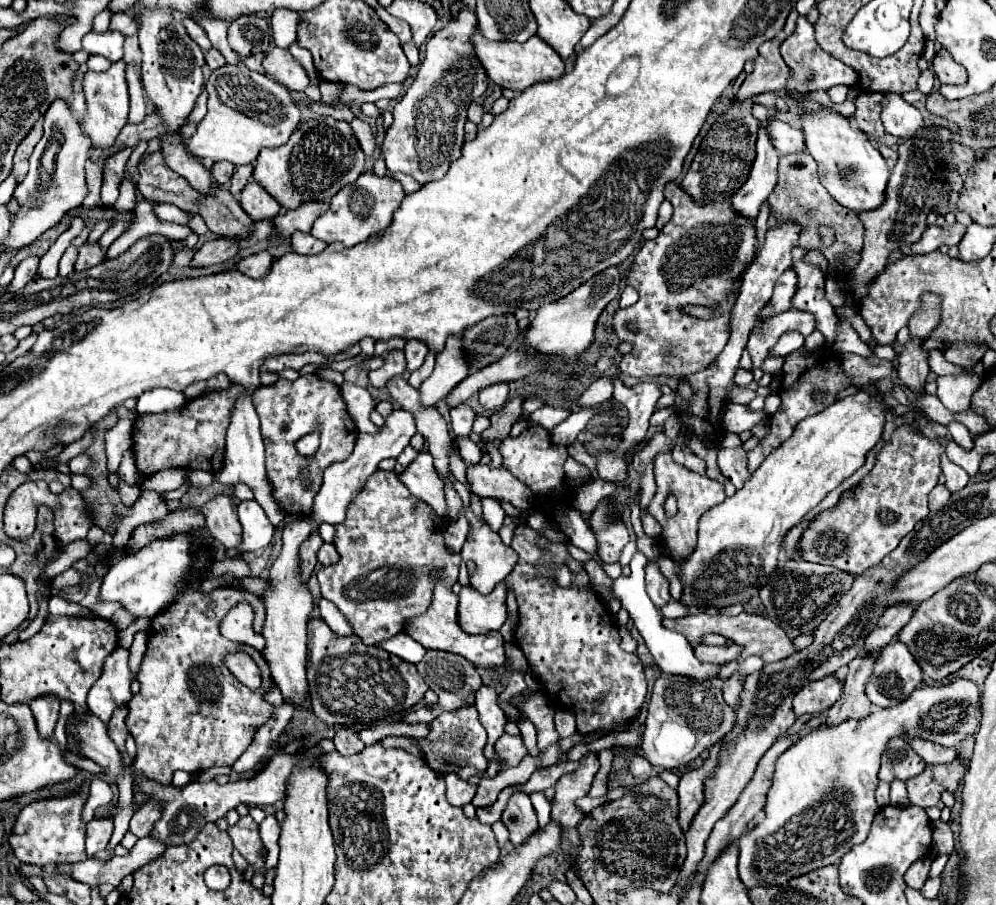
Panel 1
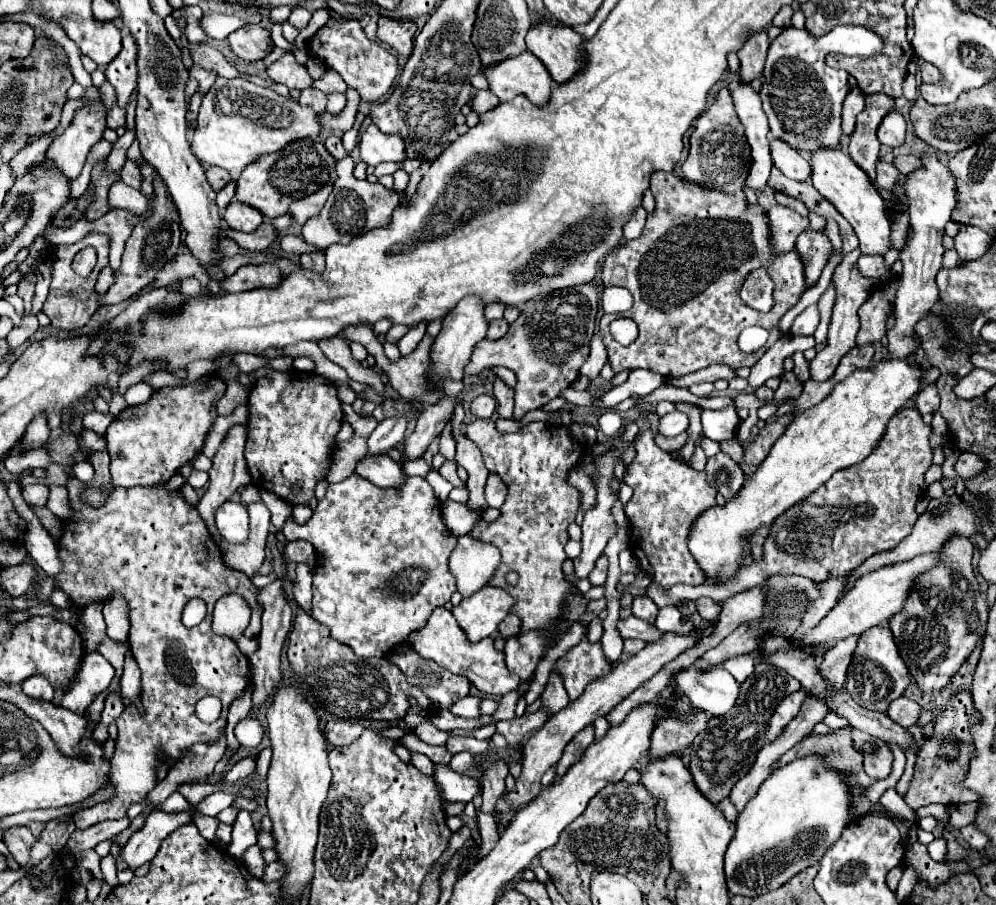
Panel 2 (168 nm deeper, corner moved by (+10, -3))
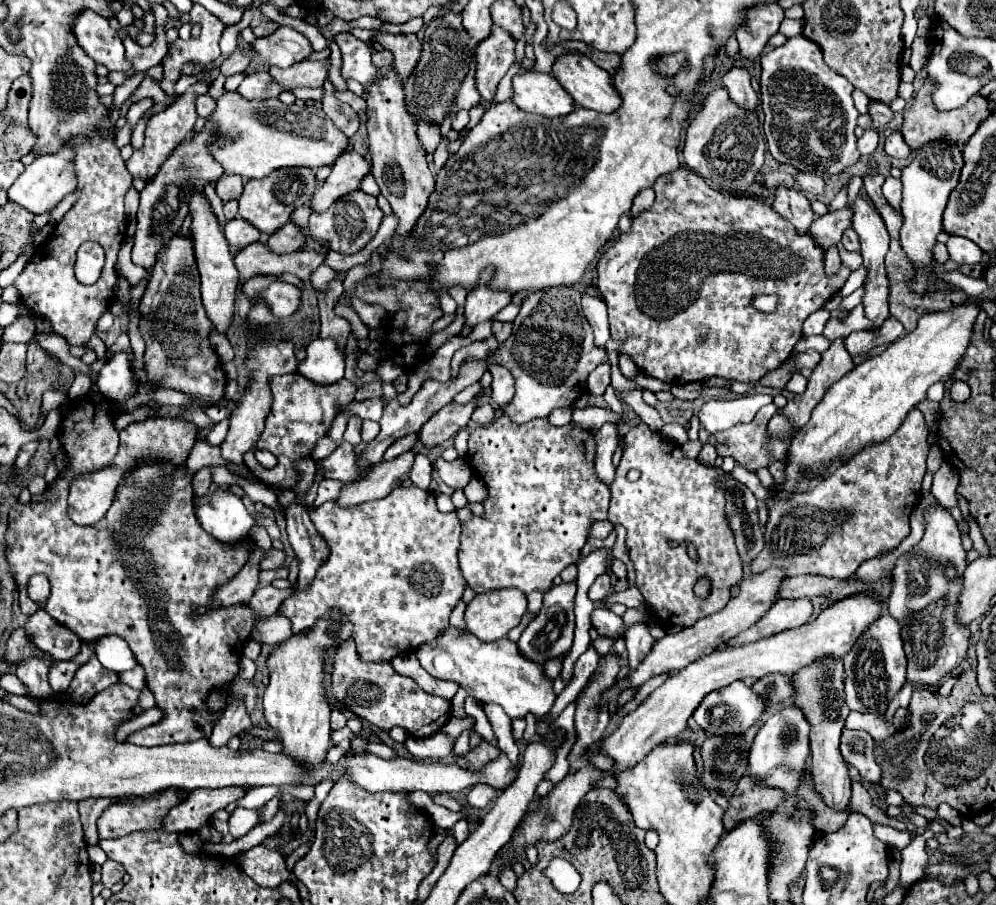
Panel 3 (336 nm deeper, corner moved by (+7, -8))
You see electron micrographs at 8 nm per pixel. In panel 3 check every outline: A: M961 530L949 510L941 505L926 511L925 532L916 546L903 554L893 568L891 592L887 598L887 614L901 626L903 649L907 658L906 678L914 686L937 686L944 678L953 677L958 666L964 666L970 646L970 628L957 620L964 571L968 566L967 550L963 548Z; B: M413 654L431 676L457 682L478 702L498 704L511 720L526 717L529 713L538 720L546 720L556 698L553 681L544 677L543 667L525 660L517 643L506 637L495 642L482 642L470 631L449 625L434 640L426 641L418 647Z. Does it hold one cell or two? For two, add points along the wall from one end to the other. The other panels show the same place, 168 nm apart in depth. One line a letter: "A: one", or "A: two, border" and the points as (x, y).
A: one
B: one

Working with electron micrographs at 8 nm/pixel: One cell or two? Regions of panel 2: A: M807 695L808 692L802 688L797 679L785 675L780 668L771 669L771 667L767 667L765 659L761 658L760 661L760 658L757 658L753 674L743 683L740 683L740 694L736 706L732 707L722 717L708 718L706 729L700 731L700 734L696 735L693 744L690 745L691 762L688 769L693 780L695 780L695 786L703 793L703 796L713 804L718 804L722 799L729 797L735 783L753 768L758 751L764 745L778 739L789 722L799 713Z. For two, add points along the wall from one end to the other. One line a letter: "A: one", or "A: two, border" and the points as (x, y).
A: two, border (802, 688), (787, 694), (768, 718), (767, 729), (764, 734), (766, 743)

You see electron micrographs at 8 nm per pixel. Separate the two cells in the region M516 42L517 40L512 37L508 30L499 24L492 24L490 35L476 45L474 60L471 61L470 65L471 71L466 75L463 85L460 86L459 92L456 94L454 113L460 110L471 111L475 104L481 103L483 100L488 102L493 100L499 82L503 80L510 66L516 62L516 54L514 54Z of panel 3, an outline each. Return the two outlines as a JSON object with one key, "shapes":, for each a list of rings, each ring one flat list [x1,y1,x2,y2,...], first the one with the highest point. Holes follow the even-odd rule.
{"shapes":[[[493,23,490,35,476,45,475,86,483,100,488,102,493,100,499,82,503,80,510,66,516,62,514,54,516,42,508,30]],[[474,60,471,61,470,67,471,71,469,71,468,75,466,75,466,79,464,80,463,85,460,86,459,92,456,94,454,113,459,112,460,110,471,111,475,104,481,103,483,101,475,86]]]}

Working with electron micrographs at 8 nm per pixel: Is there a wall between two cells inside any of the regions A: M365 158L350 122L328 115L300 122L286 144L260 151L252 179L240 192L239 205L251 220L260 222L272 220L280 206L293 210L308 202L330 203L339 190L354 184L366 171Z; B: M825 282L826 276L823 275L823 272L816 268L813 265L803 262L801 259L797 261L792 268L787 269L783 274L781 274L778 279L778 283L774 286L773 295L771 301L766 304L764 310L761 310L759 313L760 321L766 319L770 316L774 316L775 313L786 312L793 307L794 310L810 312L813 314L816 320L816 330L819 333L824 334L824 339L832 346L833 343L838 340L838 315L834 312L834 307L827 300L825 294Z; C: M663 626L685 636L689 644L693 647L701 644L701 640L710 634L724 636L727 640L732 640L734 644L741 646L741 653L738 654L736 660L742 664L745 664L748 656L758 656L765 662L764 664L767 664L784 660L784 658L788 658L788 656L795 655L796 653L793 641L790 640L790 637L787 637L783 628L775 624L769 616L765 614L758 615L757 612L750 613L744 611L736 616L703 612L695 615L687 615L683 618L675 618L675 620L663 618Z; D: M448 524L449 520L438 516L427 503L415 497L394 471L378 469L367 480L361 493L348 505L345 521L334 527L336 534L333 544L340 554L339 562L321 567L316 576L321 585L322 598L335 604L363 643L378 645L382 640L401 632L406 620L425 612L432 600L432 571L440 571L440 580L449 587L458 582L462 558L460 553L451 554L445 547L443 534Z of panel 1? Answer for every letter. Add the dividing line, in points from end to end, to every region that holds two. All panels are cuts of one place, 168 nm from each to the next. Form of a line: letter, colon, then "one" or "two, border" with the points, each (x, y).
A: two, border (252, 179), (258, 182), (280, 205)
B: two, border (792, 266), (796, 275), (796, 288), (790, 299), (792, 306)
C: one
D: one

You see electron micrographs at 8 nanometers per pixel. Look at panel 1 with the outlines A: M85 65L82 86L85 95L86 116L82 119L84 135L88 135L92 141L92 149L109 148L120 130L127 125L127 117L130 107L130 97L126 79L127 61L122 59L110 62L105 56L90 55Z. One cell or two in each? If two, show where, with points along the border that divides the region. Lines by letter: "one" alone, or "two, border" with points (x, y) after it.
A: two, border (111, 63), (105, 71), (86, 70)

